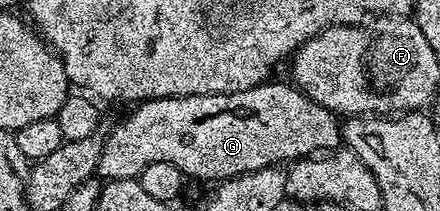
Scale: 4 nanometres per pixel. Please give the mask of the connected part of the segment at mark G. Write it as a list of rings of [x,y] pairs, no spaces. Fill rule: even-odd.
[[[268,80],[259,86],[249,88],[245,92],[233,92],[232,94],[194,94],[188,98],[148,98],[146,102],[138,103],[135,110],[128,116],[124,122],[119,122],[111,130],[111,135],[104,137],[103,151],[100,152],[97,174],[100,179],[116,182],[126,178],[138,179],[140,172],[149,168],[149,164],[173,164],[188,179],[191,178],[217,178],[224,180],[239,177],[245,173],[257,172],[258,169],[264,169],[266,166],[278,167],[280,164],[290,164],[300,158],[318,155],[320,152],[330,151],[338,147],[341,142],[341,126],[334,113],[328,112],[324,107],[319,106],[311,98],[307,97],[302,91],[294,85],[285,86],[276,80]]]

